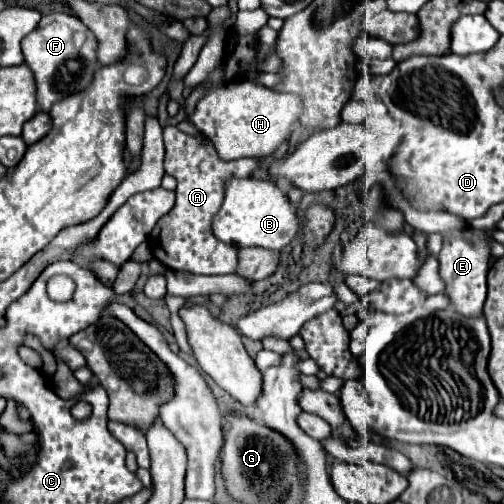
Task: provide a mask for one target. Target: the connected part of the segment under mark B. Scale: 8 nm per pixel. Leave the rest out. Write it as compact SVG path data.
M232 180L226 186L226 198L220 212L214 216L212 230L218 240L234 244L238 248L246 246L262 246L270 250L282 250L286 244L296 238L302 228L302 220L290 198L268 180Z

